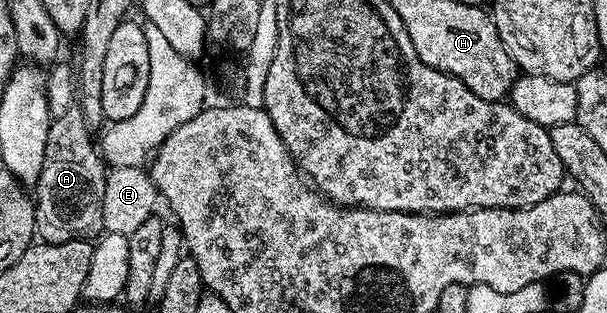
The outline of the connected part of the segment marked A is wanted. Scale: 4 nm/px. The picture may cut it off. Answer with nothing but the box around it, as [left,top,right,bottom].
[34,106,106,244]

